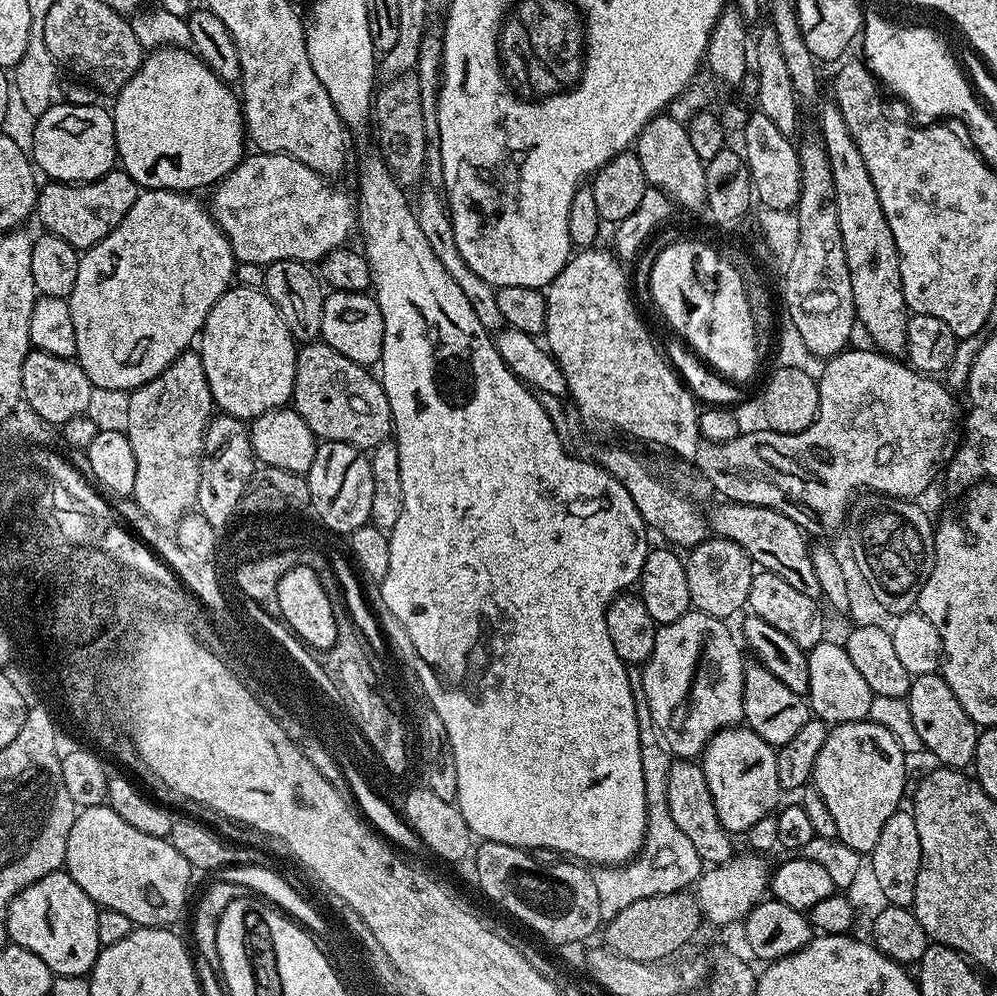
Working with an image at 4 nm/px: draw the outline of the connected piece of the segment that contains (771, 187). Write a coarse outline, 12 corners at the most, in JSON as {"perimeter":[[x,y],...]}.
{"perimeter":[[758,110],[746,122],[752,190],[770,210],[800,197],[797,145]]}

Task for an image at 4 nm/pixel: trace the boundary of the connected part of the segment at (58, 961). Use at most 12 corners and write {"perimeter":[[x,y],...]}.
{"perimeter":[[67,871],[9,902],[9,941],[88,976],[98,905]]}

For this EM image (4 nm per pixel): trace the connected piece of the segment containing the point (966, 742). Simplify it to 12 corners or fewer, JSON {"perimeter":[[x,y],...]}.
{"perimeter":[[943,675],[906,699],[926,752],[945,768],[976,758],[978,726]]}

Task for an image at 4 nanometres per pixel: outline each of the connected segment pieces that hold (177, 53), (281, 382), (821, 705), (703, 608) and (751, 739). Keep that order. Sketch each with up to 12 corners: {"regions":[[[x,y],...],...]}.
{"regions":[[[188,48],[149,51],[110,108],[144,190],[219,184],[241,97]],[[229,287],[200,330],[212,403],[291,401],[298,344],[267,292]],[[831,638],[807,649],[811,715],[868,719],[873,692]],[[706,538],[687,553],[695,611],[727,621],[747,605],[754,565]],[[714,733],[702,767],[718,818],[748,832],[782,795],[776,748]]]}

